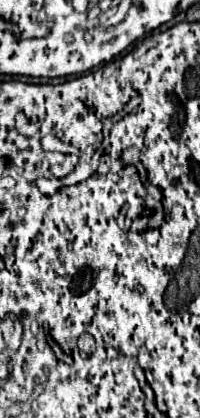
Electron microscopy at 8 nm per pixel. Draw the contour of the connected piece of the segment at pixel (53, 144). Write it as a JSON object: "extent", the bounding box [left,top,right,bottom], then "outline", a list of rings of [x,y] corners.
{"extent":[41,134,78,154],"outline":[[[48,134],[43,137],[41,146],[45,151],[56,151],[64,154],[75,154],[78,151],[73,145],[63,142],[54,134]]]}

